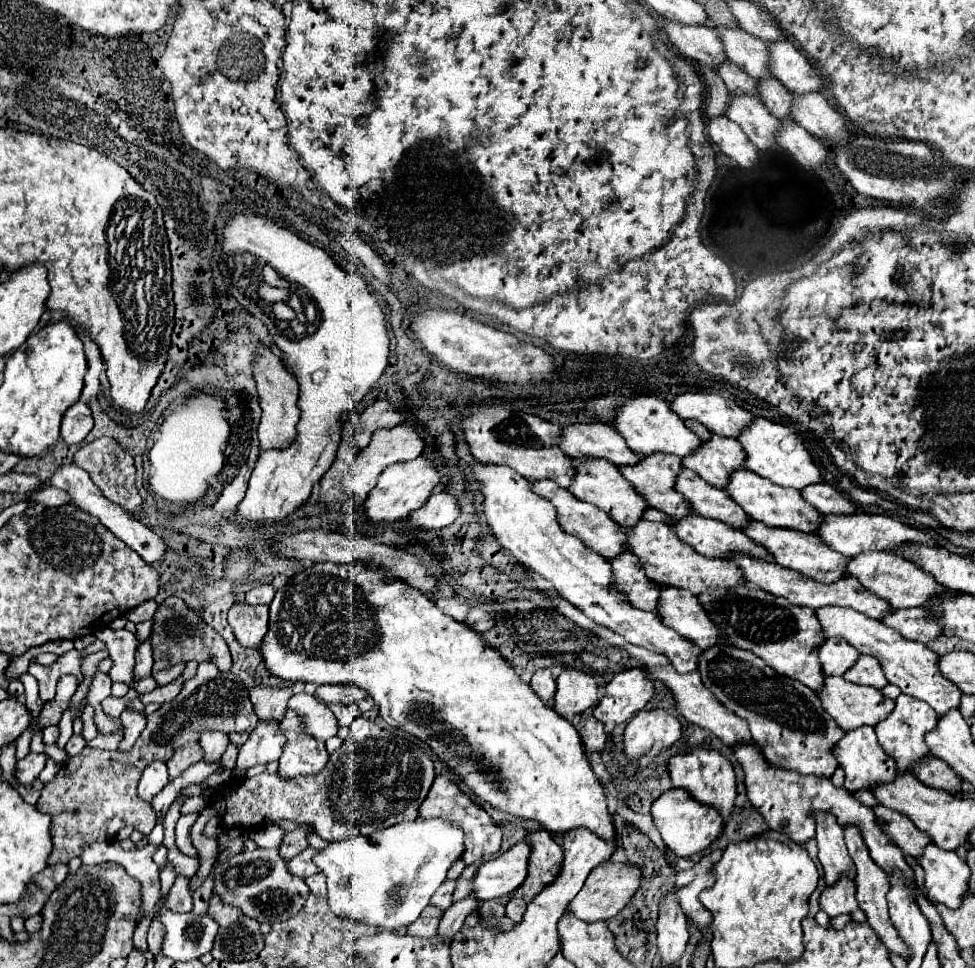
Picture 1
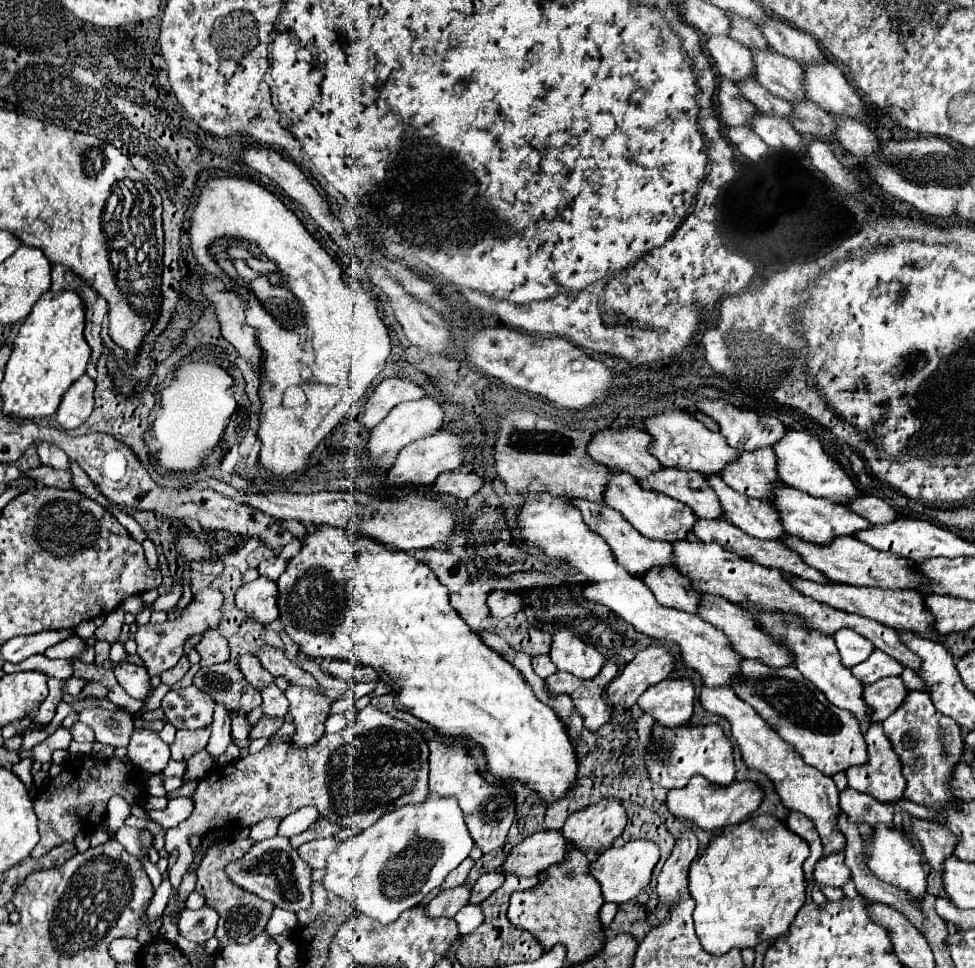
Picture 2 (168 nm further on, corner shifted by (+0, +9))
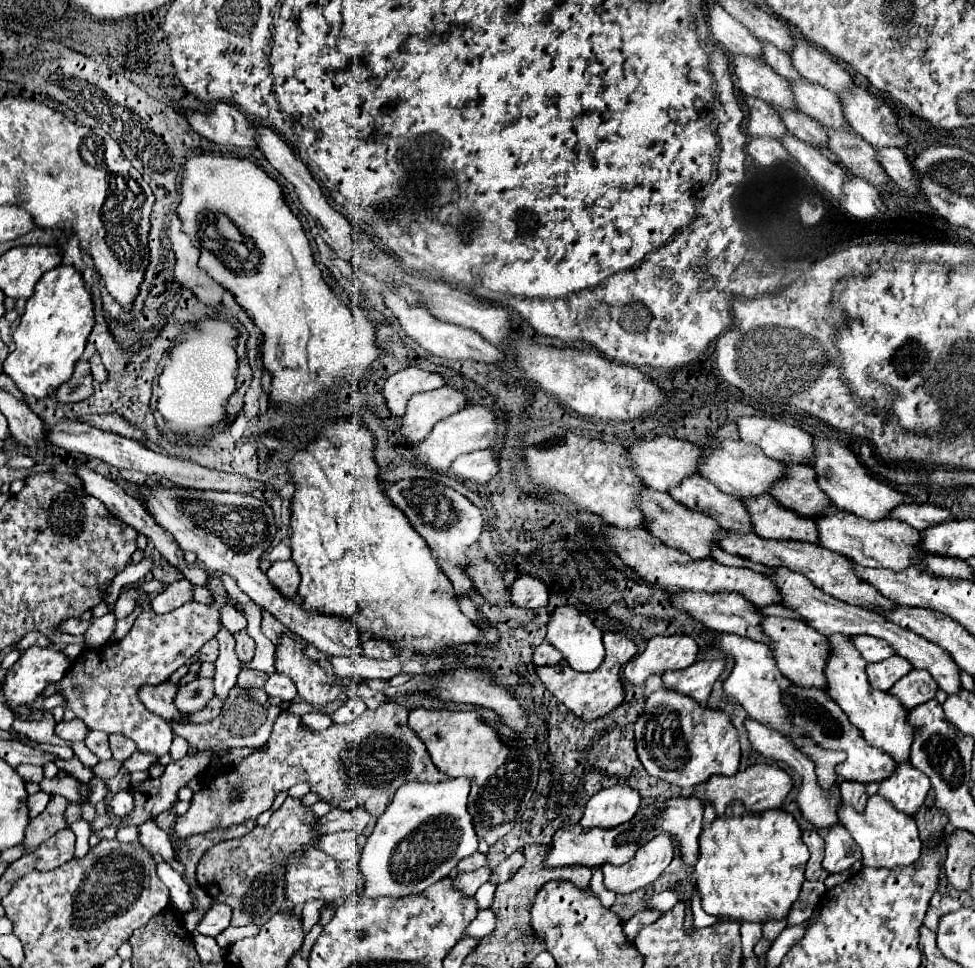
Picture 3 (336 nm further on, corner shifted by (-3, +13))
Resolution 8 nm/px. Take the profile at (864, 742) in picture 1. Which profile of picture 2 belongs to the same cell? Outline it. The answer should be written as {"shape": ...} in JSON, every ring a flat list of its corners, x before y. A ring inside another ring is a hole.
{"shape":[[874,723,868,733,866,733,866,743,868,743,868,755,870,755,870,761,862,767,852,767,850,771,846,771,846,777,848,777,848,785,860,793,866,793,866,795,872,795,876,801,880,803,896,803,904,797,904,789,906,789,906,779,902,775,902,769,900,769,900,759,898,755,894,753,892,749,892,743,890,739,884,735,882,731,882,725,880,723]]}

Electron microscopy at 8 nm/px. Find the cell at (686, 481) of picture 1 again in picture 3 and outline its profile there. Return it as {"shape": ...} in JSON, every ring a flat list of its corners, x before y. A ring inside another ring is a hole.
{"shape":[[771,495,741,499,749,517,753,517,753,531,765,539,799,539,817,543,817,529,813,519,799,517,795,511,779,505]]}

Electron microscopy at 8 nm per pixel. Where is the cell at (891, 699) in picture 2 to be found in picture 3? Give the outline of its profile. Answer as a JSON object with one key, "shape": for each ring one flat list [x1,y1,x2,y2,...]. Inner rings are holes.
{"shape":[[911,669,907,675,903,675,891,689,889,693,893,697,897,697,901,701,901,705,909,711,929,699,935,697,935,691,937,691,937,683,933,681,933,677,925,671,917,671,917,669]]}

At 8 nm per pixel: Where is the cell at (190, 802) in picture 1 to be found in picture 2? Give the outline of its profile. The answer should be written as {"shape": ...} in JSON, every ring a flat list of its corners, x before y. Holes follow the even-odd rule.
{"shape":[[172,797,166,805,166,809,160,811,148,811,150,821,160,823,162,829,170,829,176,827,178,823,182,823,186,817,190,817,190,799,188,797]]}

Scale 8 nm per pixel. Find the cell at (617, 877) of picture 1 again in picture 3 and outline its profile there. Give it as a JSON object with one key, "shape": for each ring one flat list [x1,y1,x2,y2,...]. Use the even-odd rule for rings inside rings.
{"shape":[[659,833,649,843,641,845,625,865,605,863,603,885,613,893,633,893,653,883,673,859,673,839,669,833]]}

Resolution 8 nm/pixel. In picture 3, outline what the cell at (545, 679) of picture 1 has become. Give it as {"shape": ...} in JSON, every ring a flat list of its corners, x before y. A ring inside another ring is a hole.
{"shape":[[549,643,539,645,539,647,535,649,535,653,533,653,533,663,535,663,535,667,543,667,543,665,557,665,561,659,563,659,563,657,561,657,561,653,559,653,553,645,549,645]]}

